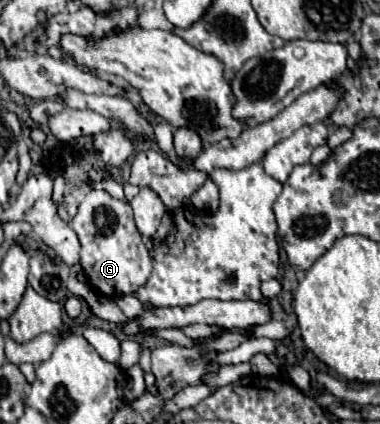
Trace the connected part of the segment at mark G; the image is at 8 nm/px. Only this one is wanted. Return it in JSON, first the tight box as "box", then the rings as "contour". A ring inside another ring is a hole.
{"box":[71,189,153,299],"contour":[[[91,189],[81,201],[77,215],[71,219],[71,227],[81,241],[81,267],[85,269],[89,285],[97,293],[109,299],[117,299],[135,293],[149,281],[153,259],[135,227],[129,203],[113,199],[103,189]],[[99,213],[105,217],[105,227],[111,231],[99,231]]]}

